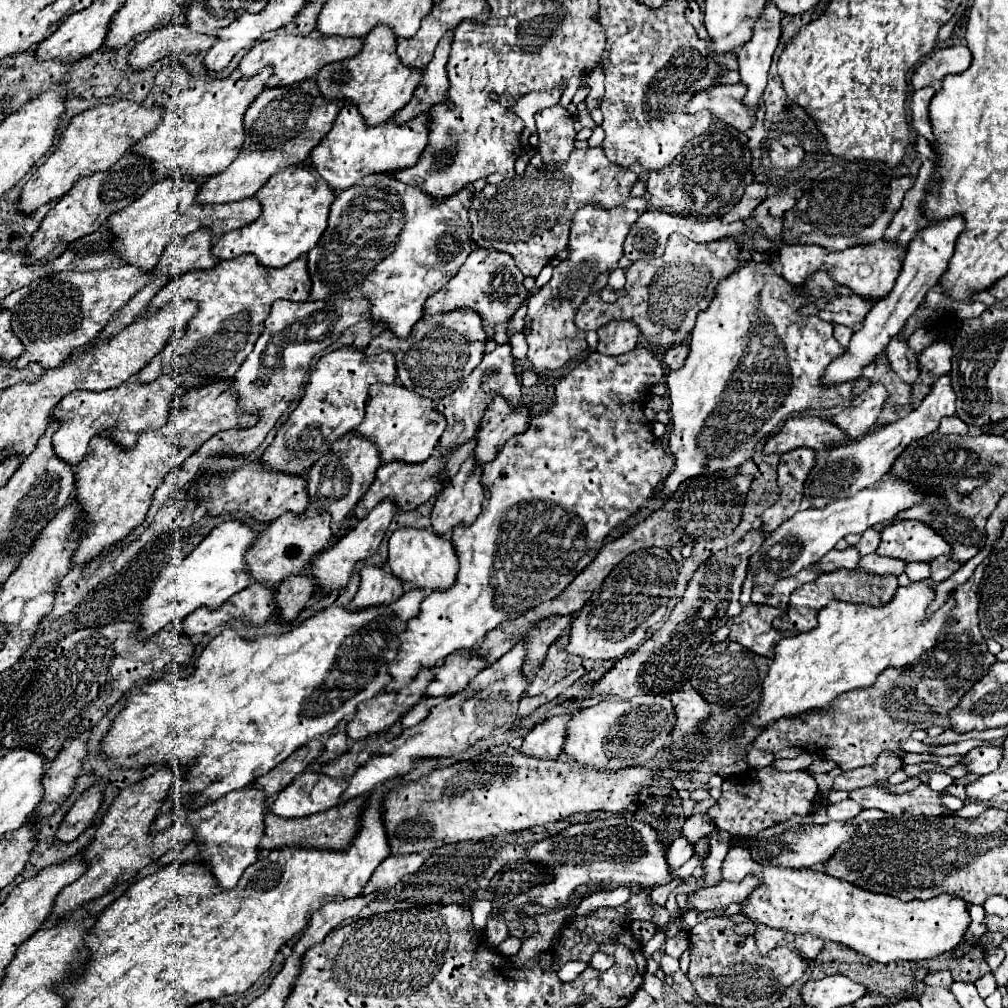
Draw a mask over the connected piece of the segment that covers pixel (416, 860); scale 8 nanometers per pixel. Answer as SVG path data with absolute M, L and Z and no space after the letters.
M409 854L409 856L387 856L377 870L373 872L369 884L365 886L363 894L371 894L375 890L389 890L393 888L405 874L417 872L419 866L425 862L425 856L421 854Z

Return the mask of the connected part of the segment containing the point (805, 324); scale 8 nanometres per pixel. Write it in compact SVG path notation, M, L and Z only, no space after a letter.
M747 260L739 270L731 272L717 284L717 296L713 296L709 308L697 314L697 324L691 332L691 352L681 370L667 374L667 390L671 400L671 424L669 452L675 456L675 466L665 480L665 492L671 496L681 482L693 476L705 476L715 470L739 468L755 446L771 436L785 418L809 408L835 408L849 406L853 400L853 388L857 380L841 384L823 384L821 378L827 366L845 354L845 348L833 338L833 322L817 316L799 314L805 304L813 300L835 300L839 284L825 272L813 272L805 284L795 286L775 272L769 262Z

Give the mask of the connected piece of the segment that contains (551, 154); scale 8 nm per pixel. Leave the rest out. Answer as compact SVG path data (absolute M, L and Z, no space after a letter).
M551 106L539 110L535 114L535 122L539 132L537 152L541 154L543 162L549 164L569 160L571 152L575 150L573 116L561 106Z

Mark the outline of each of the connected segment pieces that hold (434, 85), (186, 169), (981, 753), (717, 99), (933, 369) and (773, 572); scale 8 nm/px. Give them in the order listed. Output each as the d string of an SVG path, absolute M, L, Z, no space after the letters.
M447 32L435 50L433 60L427 64L425 72L423 72L423 80L417 86L411 102L407 106L403 106L395 118L397 124L405 124L411 118L415 118L421 112L429 112L429 108L437 102L445 100L445 90L449 88L449 80L447 80L447 60L451 54L451 44L453 44L453 32Z
M163 64L155 76L153 100L165 106L165 116L151 136L139 140L131 150L153 162L157 180L167 176L189 176L193 180L201 180L223 172L241 152L245 140L245 112L249 104L265 90L265 80L269 80L271 74L271 68L263 68L251 78L227 76L211 80L193 76L183 64Z
M979 746L979 748L969 750L961 758L961 764L965 764L971 774L983 776L983 774L989 774L989 772L995 772L995 768L999 766L1001 754L1003 754L1003 748L997 748L997 746Z
M719 84L705 92L697 92L693 100L685 106L685 112L709 110L725 124L731 124L745 132L757 122L757 108L749 108L743 102L743 94L745 94L745 84L735 84L735 86Z
M937 340L937 344L929 344L925 352L919 354L921 380L913 386L913 404L919 404L927 396L929 386L937 376L947 374L951 370L951 358L953 348L947 340Z
M883 478L883 482L877 482L875 486L869 486L861 492L857 492L851 498L829 502L825 508L809 508L803 512L797 512L793 518L785 520L775 532L771 532L765 542L761 544L759 552L755 552L749 558L747 570L753 572L753 584L775 584L777 580L785 576L793 576L803 568L809 568L813 562L817 562L821 556L825 556L845 534L863 534L867 528L875 526L877 522L887 522L901 510L911 508L913 504L919 504L921 496L919 490L903 482L899 478Z

